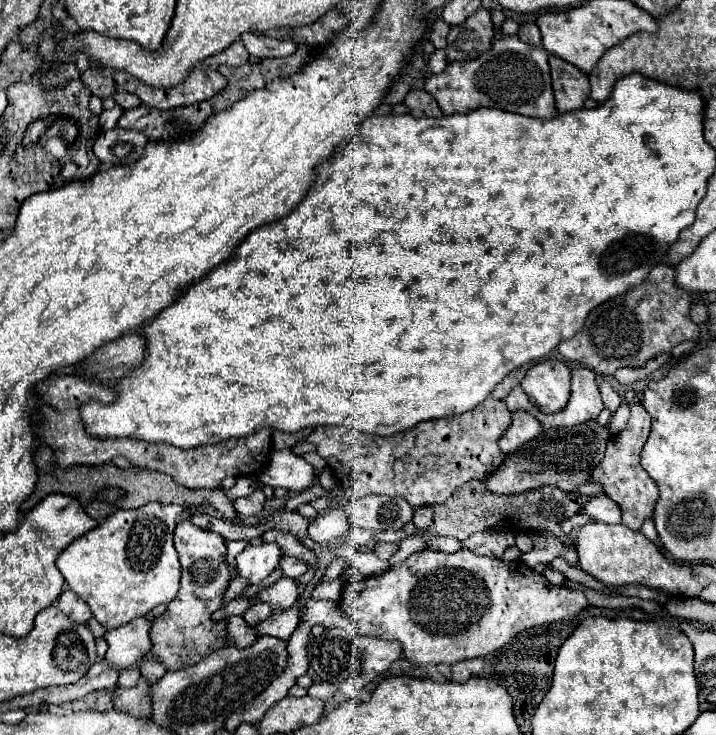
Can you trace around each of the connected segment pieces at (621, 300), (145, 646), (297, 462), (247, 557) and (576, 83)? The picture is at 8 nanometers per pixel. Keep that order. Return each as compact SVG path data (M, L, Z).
M659 264L649 272L645 284L631 288L629 292L597 306L585 320L581 332L571 340L559 344L559 354L567 360L575 360L595 374L613 376L621 366L643 368L651 358L669 354L677 344L699 338L699 326L691 322L689 308L693 294L673 284L675 270Z
M143 614L125 626L107 630L105 640L109 644L109 650L105 654L105 660L117 668L129 668L137 660L141 660L151 650L151 626L153 618Z
M289 450L271 452L269 466L259 476L261 484L269 484L273 488L287 488L291 492L303 492L315 482L315 468L307 464L301 456Z
M249 544L241 554L237 554L237 572L247 586L257 586L279 566L279 560L281 550L277 544Z
M549 56L549 66L559 114L581 108L583 100L589 96L587 74L581 72L577 66L561 60L559 56Z

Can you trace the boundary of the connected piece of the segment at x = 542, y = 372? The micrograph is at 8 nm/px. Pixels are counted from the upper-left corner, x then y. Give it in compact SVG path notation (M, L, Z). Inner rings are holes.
M559 360L539 362L527 370L521 388L543 414L561 412L571 396L571 370Z

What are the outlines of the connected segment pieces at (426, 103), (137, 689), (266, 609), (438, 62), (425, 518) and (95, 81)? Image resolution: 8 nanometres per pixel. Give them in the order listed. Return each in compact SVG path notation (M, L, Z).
M413 88L407 92L403 104L407 106L409 114L411 116L441 116L441 108L437 106L437 102L433 100L433 96L429 96L425 90L419 90L419 88Z
M141 676L133 688L115 688L115 708L121 712L133 712L135 716L149 718L151 716L151 682Z
M259 602L259 604L253 604L253 606L243 614L243 618L245 618L245 622L247 622L249 626L255 626L255 624L259 624L261 620L265 620L267 616L271 616L271 612L273 612L271 604Z
M437 49L433 54L431 54L431 58L429 58L429 68L432 73L439 74L439 72L443 72L445 70L445 66L447 66L447 58L445 58L445 50Z
M419 506L419 508L415 510L413 524L415 524L417 528L425 530L425 528L429 528L429 526L431 526L431 522L433 522L433 512L431 512L431 506Z
M87 68L81 74L81 80L87 84L87 88L93 92L93 96L109 98L115 94L115 82L109 76L105 76L99 68Z

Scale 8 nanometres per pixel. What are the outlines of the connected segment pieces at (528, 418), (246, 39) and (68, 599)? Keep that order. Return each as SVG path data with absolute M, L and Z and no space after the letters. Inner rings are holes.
M515 412L513 422L499 440L499 448L505 454L513 454L521 450L525 444L533 442L541 434L541 424L529 412Z
M243 34L241 40L249 50L249 54L257 58L285 58L297 50L297 44L293 40L275 40L255 34Z
M63 590L57 604L59 604L61 612L67 614L75 622L87 622L91 618L89 606L73 590Z

